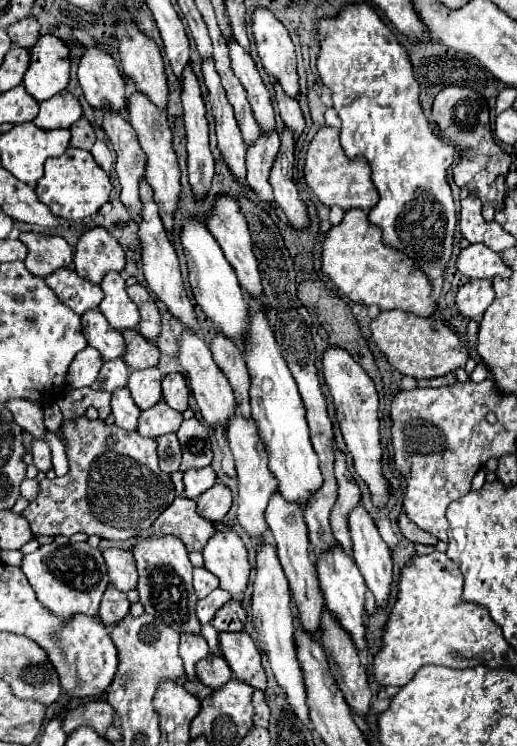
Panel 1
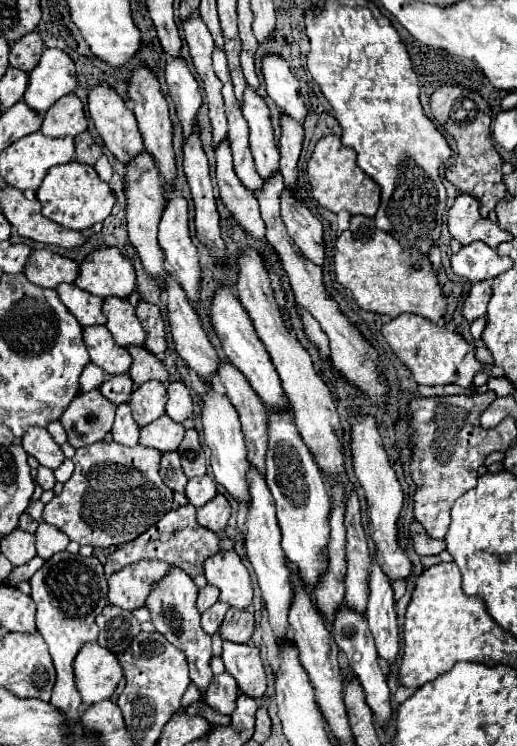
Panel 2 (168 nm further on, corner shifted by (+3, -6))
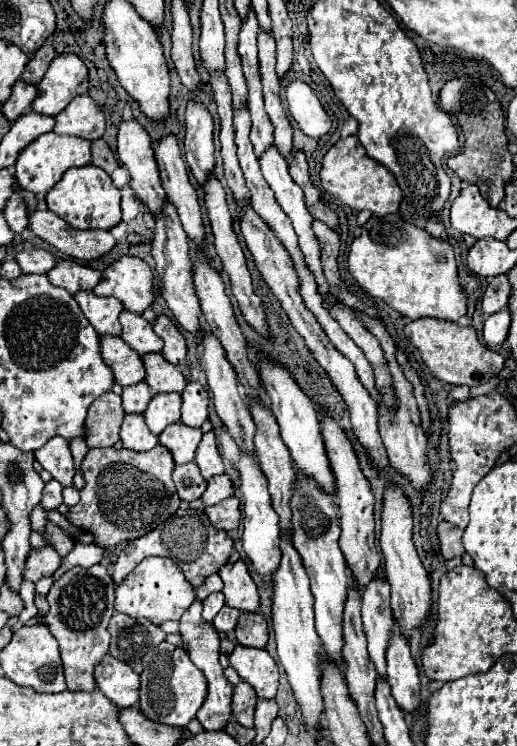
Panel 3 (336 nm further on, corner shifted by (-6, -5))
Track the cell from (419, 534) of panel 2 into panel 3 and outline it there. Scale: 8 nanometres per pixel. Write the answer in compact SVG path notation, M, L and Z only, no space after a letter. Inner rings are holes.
M440 522L438 524L438 540L440 540L440 552L446 560L464 554L462 530L452 526L450 522Z

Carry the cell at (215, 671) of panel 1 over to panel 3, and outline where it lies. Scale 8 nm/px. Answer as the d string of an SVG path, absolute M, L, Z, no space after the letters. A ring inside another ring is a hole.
M240 682L234 686L234 696L232 696L232 716L238 724L250 728L252 718L254 718L254 706L256 706L256 692L252 686L246 682Z

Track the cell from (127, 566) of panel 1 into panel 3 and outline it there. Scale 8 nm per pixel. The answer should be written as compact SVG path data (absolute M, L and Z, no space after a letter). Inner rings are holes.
M150 556L144 558L126 578L122 584L116 588L116 610L124 612L134 618L148 618L154 624L160 624L164 620L178 620L184 610L192 604L196 598L196 592L192 584L184 578L180 566L172 562L172 558L160 558L160 556Z

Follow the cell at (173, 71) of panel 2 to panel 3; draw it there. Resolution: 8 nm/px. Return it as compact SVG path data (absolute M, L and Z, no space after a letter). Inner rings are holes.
M188 100L186 106L186 138L184 152L186 162L196 176L198 184L214 170L214 144L212 144L212 116L208 108L198 100Z

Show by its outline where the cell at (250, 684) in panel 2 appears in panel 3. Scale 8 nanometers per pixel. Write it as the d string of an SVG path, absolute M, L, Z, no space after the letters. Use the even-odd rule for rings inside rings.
M236 644L230 654L230 666L238 672L238 676L248 682L258 698L274 698L278 688L278 666L274 658L260 648L246 648Z

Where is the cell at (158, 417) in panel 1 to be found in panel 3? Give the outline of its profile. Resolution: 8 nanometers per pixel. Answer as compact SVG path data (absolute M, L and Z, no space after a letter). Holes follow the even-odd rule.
M174 422L158 436L160 444L172 452L176 464L194 460L194 452L196 452L200 438L202 438L200 428L190 428L190 426L184 426L182 422Z

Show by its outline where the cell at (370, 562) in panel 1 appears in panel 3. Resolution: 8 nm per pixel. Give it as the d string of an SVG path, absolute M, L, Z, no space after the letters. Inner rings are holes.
M394 620L392 624L392 634L388 640L388 650L386 650L386 676L392 688L392 696L400 704L402 710L412 712L414 708L420 706L420 678L418 678L418 668L412 660L408 640L402 636L400 624Z

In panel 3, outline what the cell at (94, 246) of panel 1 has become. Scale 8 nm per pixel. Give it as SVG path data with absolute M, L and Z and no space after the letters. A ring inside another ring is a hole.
M120 256L104 272L96 288L96 296L114 296L126 310L142 314L154 300L152 270L142 258Z

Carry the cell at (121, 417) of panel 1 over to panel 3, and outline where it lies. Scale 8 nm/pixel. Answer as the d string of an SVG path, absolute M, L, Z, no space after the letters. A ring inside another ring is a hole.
M126 414L122 432L120 432L120 440L124 448L136 450L136 452L150 450L158 444L158 438L148 430L142 414Z

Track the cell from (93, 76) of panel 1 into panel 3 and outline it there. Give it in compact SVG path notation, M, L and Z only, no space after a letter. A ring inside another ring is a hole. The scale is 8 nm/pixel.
M122 120L120 122L120 128L118 128L118 158L128 168L130 176L132 176L130 186L140 196L140 200L150 208L152 214L160 212L164 202L166 202L166 192L162 188L158 166L154 162L154 150L152 150L150 136L148 136L148 132L136 120Z

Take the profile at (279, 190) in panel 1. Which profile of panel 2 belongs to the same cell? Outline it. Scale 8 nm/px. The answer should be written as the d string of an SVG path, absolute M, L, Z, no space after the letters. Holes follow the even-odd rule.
M287 189L281 195L281 217L289 231L289 237L297 243L301 253L321 267L325 259L321 221Z

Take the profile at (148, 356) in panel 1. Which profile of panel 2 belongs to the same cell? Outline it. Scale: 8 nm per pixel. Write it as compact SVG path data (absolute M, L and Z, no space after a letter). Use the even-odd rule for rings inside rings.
M131 347L129 353L133 357L133 365L131 365L129 377L133 379L133 383L137 381L135 385L143 385L143 383L147 383L151 379L161 381L161 383L169 381L169 373L167 373L165 365L151 351L147 351L145 347Z

